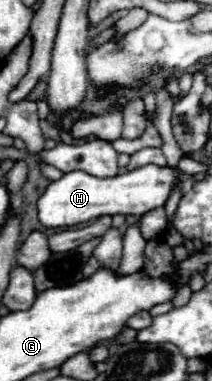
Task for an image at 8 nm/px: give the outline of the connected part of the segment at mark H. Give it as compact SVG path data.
M146 165L134 171L126 171L110 179L100 179L84 171L70 171L64 173L60 179L48 183L44 193L38 197L36 201L38 221L48 229L60 229L60 227L80 225L102 215L120 213L120 215L142 217L144 213L156 207L164 207L174 181L178 181L176 169L156 167L156 165Z

